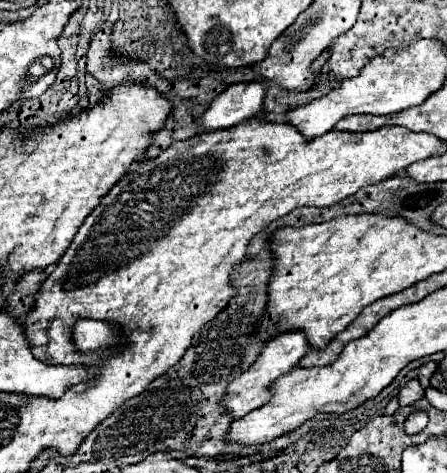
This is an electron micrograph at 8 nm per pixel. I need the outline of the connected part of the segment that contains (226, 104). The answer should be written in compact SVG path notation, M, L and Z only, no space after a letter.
M232 84L224 92L220 92L206 112L198 116L196 124L202 130L218 130L232 128L252 116L256 116L262 108L264 88L262 84Z

